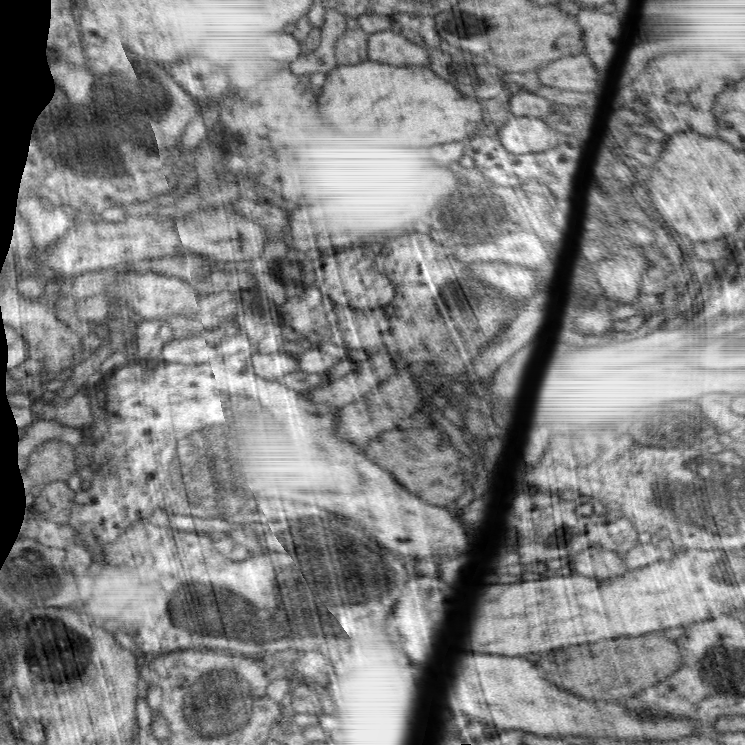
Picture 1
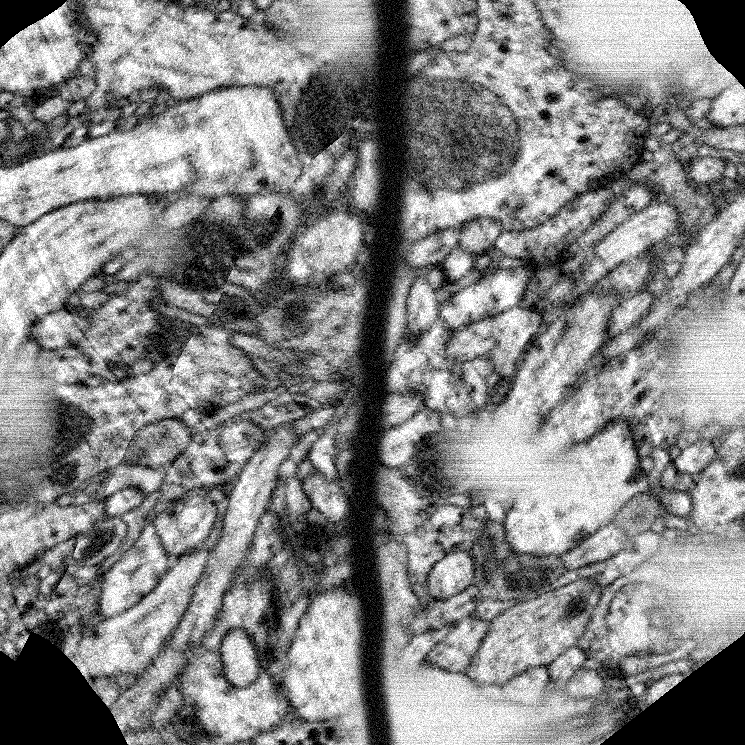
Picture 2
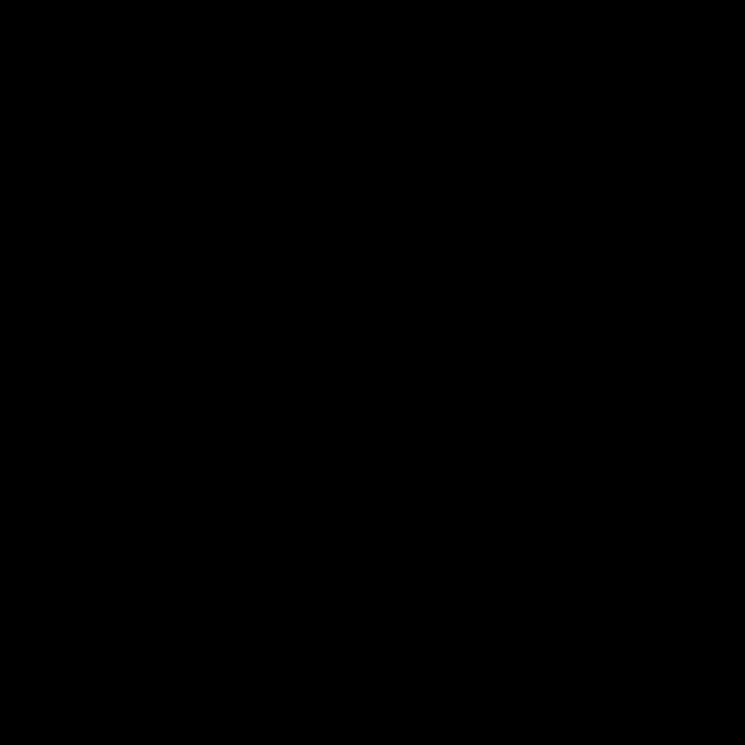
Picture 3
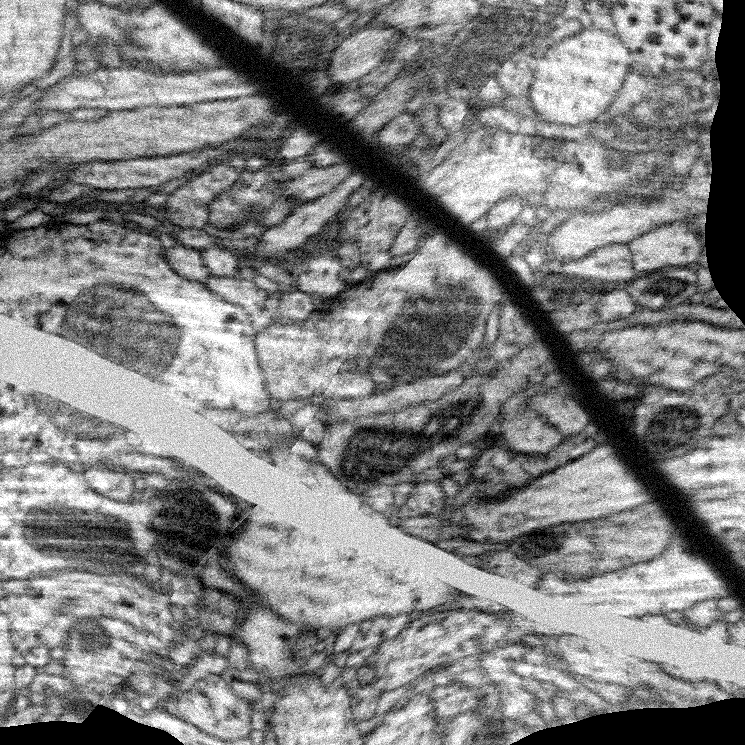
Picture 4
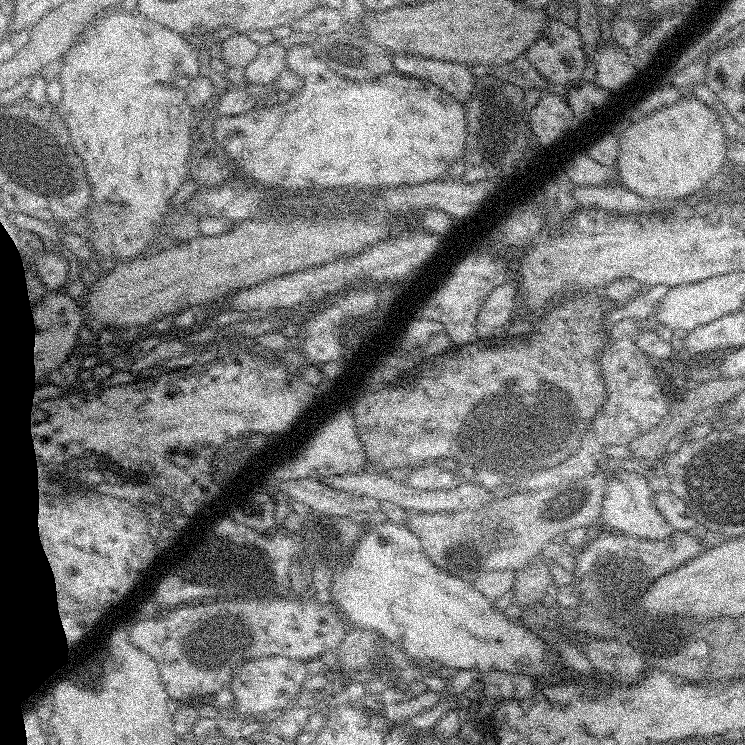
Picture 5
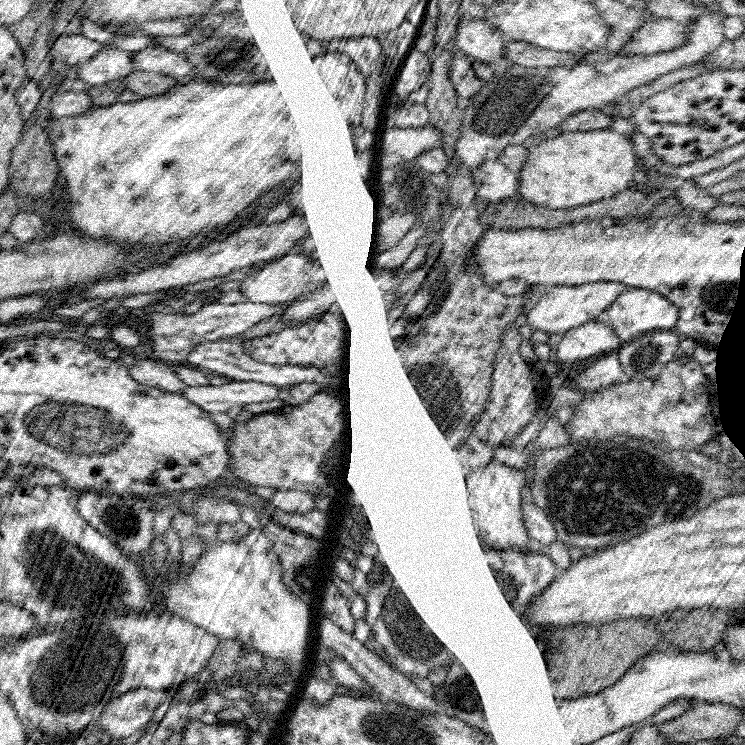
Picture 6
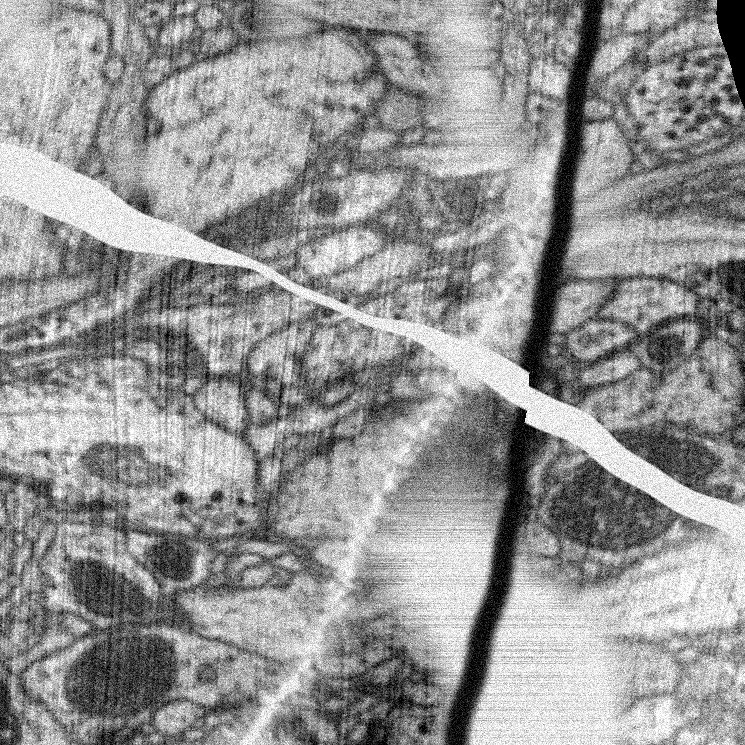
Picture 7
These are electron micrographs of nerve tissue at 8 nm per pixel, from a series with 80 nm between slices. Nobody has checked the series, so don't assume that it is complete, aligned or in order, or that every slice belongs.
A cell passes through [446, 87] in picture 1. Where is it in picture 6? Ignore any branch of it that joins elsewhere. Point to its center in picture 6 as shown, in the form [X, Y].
[154, 174]

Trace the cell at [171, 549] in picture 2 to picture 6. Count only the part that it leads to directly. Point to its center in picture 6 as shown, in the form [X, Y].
[596, 339]

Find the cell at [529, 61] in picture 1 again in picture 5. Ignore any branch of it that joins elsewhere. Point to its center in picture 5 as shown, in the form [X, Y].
[481, 26]

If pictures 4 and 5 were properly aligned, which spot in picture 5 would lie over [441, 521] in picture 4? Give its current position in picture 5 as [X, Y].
[561, 608]

